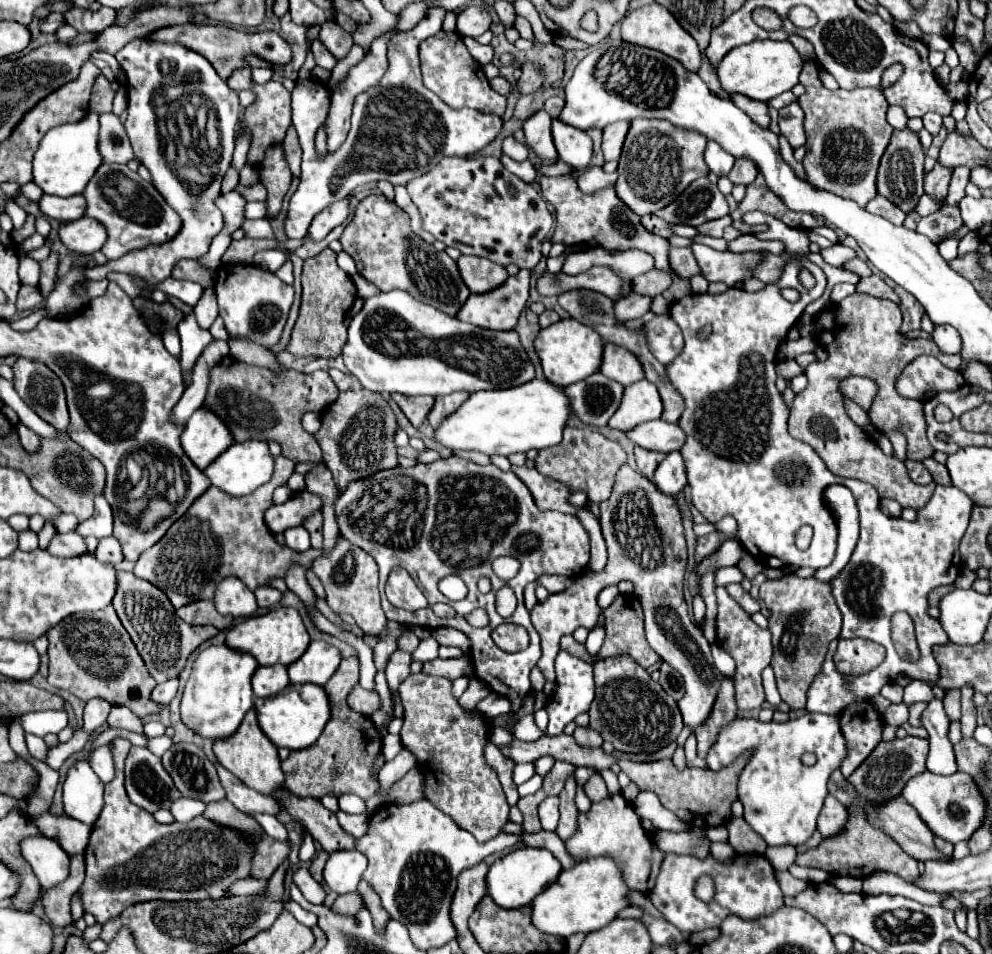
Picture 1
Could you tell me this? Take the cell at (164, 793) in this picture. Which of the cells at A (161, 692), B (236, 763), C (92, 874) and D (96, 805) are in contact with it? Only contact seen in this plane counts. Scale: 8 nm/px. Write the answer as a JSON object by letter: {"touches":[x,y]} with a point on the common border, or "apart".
{"A":"apart","B":"apart","C":{"touches":[137,806]},"D":"apart"}

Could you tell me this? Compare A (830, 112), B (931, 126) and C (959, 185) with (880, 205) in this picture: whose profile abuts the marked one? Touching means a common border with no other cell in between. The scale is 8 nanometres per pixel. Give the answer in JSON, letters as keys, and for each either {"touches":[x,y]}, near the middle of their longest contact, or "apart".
{"A":{"touches":[870,200]},"B":"apart","C":"apart"}

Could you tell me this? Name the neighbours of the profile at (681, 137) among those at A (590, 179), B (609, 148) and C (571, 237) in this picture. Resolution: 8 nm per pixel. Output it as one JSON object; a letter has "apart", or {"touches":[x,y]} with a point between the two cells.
{"A":{"touches":[616,178]},"B":{"touches":[624,140]},"C":{"touches":[625,203]}}

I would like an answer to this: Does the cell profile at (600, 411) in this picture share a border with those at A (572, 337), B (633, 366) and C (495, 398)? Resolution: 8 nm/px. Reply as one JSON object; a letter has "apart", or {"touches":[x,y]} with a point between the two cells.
{"A":{"touches":[582,379]},"B":{"touches":[612,379]},"C":{"touches":[569,399]}}

